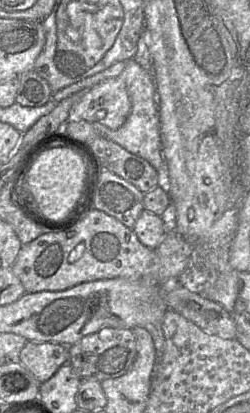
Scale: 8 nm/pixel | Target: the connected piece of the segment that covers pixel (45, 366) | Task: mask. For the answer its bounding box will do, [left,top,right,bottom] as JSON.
[18,341,69,383]

